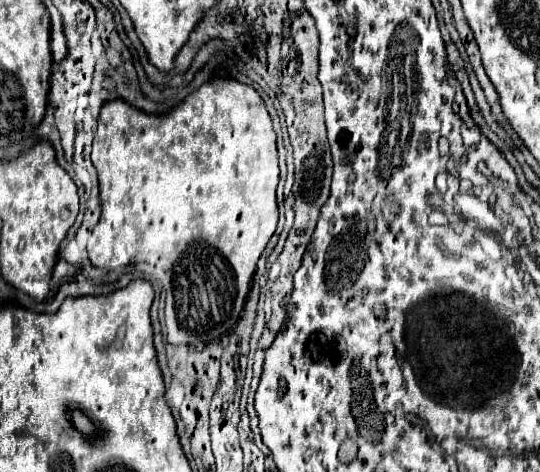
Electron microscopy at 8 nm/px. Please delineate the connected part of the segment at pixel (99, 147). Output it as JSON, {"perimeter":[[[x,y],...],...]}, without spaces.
{"perimeter":[[[222,68],[214,74],[212,80],[204,82],[196,92],[184,98],[176,107],[168,110],[166,114],[146,114],[134,106],[130,106],[126,100],[116,98],[102,104],[100,116],[98,116],[98,128],[94,132],[94,144],[92,144],[92,164],[98,170],[100,180],[100,204],[102,204],[102,216],[98,226],[94,226],[90,240],[88,240],[88,258],[90,262],[100,270],[114,270],[124,264],[138,264],[146,262],[154,270],[160,270],[160,284],[166,292],[166,306],[164,306],[164,322],[166,322],[166,336],[170,344],[208,344],[212,340],[218,340],[220,336],[228,334],[234,324],[238,322],[238,316],[244,308],[250,280],[256,270],[256,262],[260,254],[264,252],[268,240],[272,238],[276,224],[278,224],[278,208],[276,208],[276,186],[278,186],[278,154],[276,154],[276,134],[272,130],[270,114],[264,106],[264,100],[260,94],[246,84],[240,84],[228,74],[228,68]]]}

